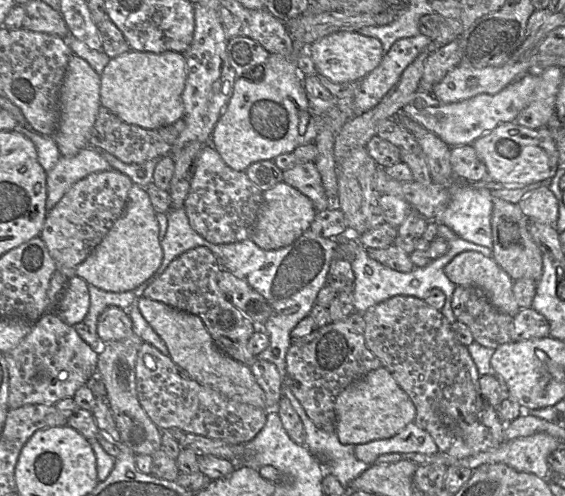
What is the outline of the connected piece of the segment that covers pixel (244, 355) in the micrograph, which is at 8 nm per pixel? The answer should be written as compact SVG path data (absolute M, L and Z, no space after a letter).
M198 246L176 257L145 289L143 295L200 317L216 346L229 357L251 368L257 357L249 352L247 344L254 332L260 328L220 290L217 275L221 269L212 252L206 247Z

